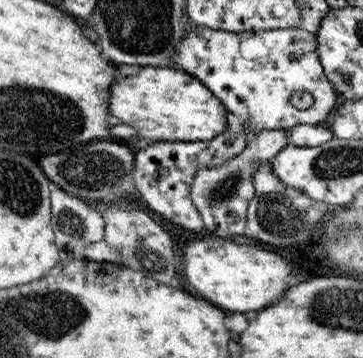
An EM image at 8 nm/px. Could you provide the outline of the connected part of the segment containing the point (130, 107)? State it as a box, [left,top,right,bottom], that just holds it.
[111,66,227,142]

